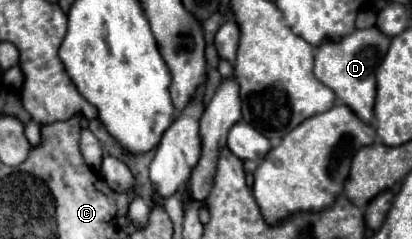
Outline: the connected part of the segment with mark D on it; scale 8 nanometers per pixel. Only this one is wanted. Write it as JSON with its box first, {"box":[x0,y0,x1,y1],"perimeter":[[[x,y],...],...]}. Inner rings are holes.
{"box":[314,26,390,124],"perimeter":[[[376,26],[372,28],[356,28],[350,34],[342,36],[338,42],[332,38],[326,38],[318,48],[314,56],[314,74],[316,78],[332,88],[336,96],[350,106],[360,120],[366,124],[372,122],[372,110],[374,110],[374,98],[376,98],[376,68],[382,62],[384,54],[388,52],[390,38],[384,36]]]}

